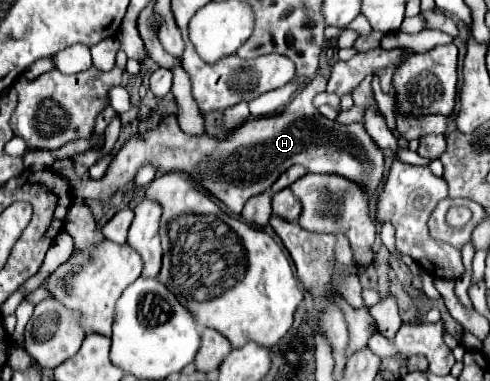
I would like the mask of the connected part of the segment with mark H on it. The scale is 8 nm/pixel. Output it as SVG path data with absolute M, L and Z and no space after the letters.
M315 75L303 89L297 91L295 99L285 105L285 109L273 117L261 117L245 123L231 135L223 139L213 139L211 135L189 137L185 135L177 119L165 119L157 129L147 131L141 139L129 139L113 163L113 185L107 177L95 181L89 177L77 177L73 163L55 161L51 169L57 175L63 175L71 183L71 191L77 199L111 199L109 195L127 187L137 169L145 163L155 163L155 167L163 173L167 171L185 171L191 175L201 187L205 187L213 197L223 201L233 215L239 215L243 205L259 193L271 189L271 185L279 179L283 171L291 165L303 165L311 173L333 173L357 183L367 191L369 199L375 197L383 175L385 175L385 159L381 147L373 141L373 137L365 131L363 123L343 125L327 119L313 105L313 97L327 87L327 79L323 75Z

